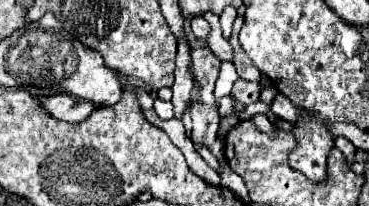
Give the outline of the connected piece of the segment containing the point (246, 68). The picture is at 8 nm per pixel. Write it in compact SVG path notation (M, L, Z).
M236 17L236 21L234 21L234 29L232 29L232 35L228 37L228 41L232 43L232 49L234 49L234 67L236 67L236 71L238 71L238 75L240 75L240 79L250 79L250 81L260 81L260 71L254 67L254 63L250 61L249 57L244 55L244 51L242 51L242 47L240 47L240 41L238 41L238 33L240 33L240 27L242 27L242 21L244 17Z

